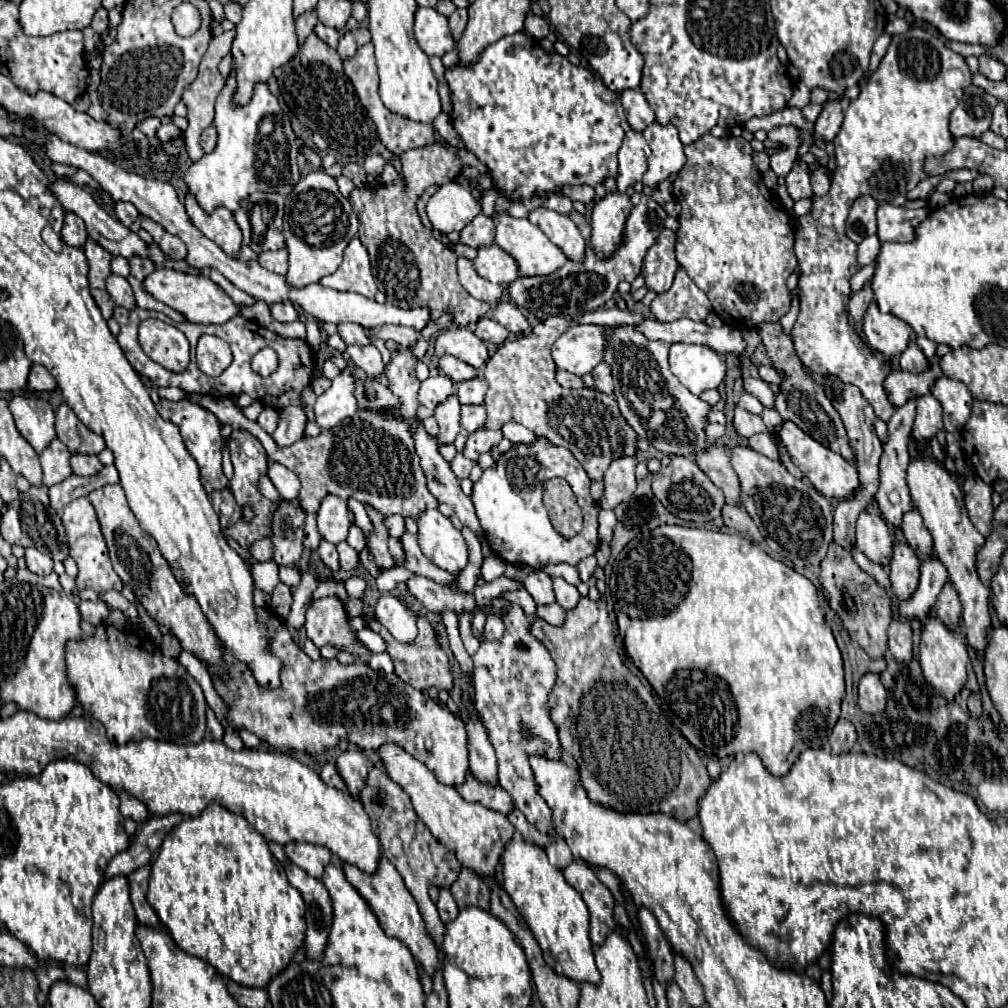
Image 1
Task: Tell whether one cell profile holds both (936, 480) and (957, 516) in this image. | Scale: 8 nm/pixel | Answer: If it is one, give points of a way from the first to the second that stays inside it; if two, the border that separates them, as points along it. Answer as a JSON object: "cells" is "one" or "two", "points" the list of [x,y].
{"cells":"one","points":[[940,504]]}

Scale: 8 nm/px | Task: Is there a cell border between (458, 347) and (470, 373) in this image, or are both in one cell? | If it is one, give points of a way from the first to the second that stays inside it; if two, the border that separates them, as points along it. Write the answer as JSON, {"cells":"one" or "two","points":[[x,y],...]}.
{"cells":"two","points":[[436,359],[445,355],[452,355],[481,371]]}

